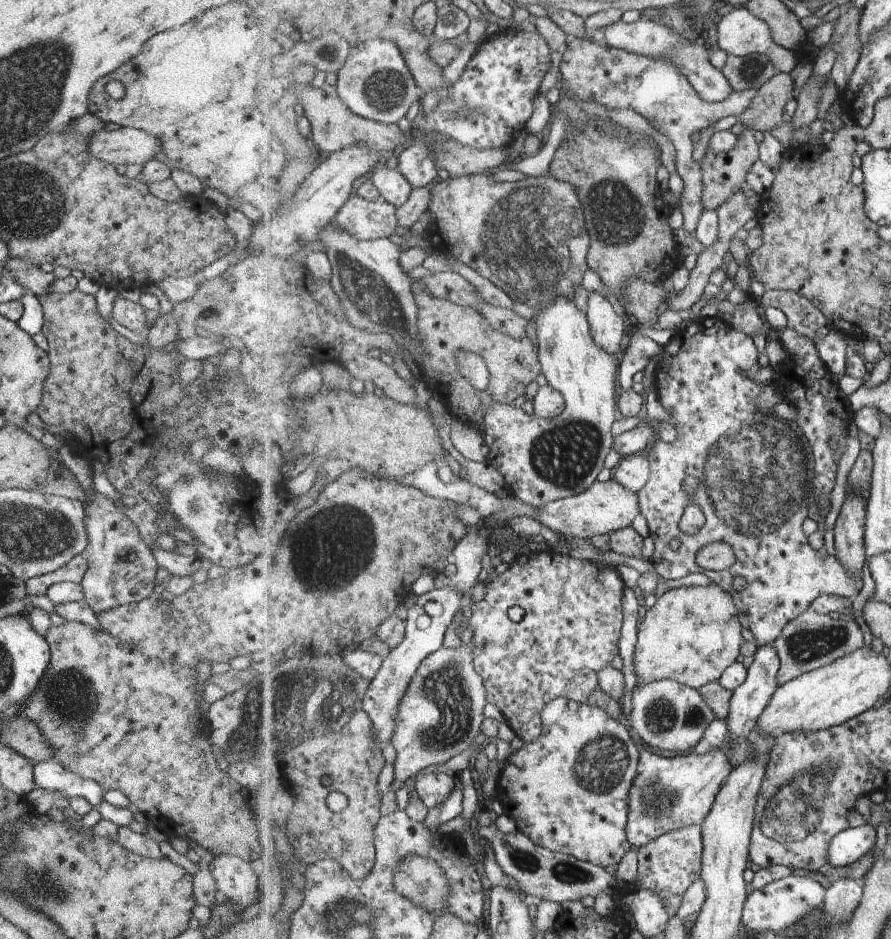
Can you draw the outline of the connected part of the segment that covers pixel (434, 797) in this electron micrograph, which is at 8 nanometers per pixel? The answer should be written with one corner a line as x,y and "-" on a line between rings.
429,773
415,778
415,791
427,808
445,804
449,795
456,789
456,777
441,773

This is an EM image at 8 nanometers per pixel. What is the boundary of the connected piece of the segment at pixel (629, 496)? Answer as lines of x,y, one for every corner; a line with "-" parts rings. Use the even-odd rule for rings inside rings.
612,478
596,482
581,494
549,503
540,508
537,519
550,530
565,536
568,541
571,538
588,540
599,534
612,535
618,530
629,527
641,512
638,493

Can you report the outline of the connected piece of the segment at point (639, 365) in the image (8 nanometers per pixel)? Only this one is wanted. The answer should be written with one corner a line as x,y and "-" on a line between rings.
637,335
629,343
621,354
618,370
619,389
627,390
633,386
633,376
637,372
644,371
651,360
656,360
664,352
664,346
657,344
649,336

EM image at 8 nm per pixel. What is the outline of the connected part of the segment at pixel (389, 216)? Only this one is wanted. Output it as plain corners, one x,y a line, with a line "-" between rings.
357,195
343,205
334,222
360,241
387,239
398,225
396,210
393,203
369,201

